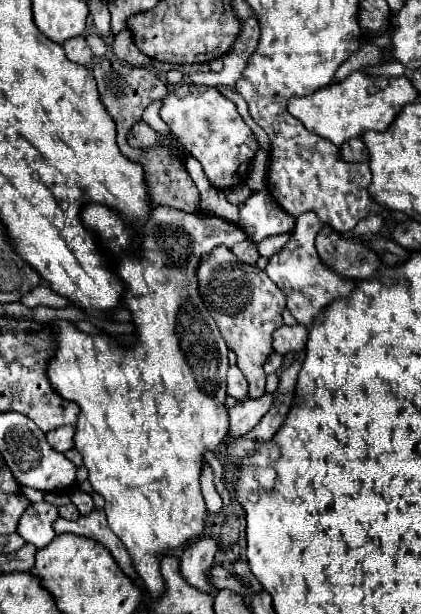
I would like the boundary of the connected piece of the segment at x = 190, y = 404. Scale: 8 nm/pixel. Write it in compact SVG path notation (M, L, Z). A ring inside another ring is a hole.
M88 205L82 209L82 219L110 251L114 263L118 263L114 271L126 283L124 303L132 311L138 343L132 349L124 349L110 337L86 335L70 321L60 321L56 323L54 335L58 353L50 361L48 379L60 397L80 405L82 411L74 441L88 469L88 481L92 483L92 489L104 497L104 513L110 529L128 549L146 591L152 597L158 597L164 591L160 573L162 555L206 535L208 509L200 491L200 475L206 465L206 451L216 451L228 433L228 411L224 407L228 349L198 295L196 267L200 255L210 253L218 245L234 247L246 239L246 233L236 223L228 223L214 215L184 213L154 205L148 223L142 229L142 257L136 259L126 253L134 233L128 231L128 225L114 211L102 205Z

